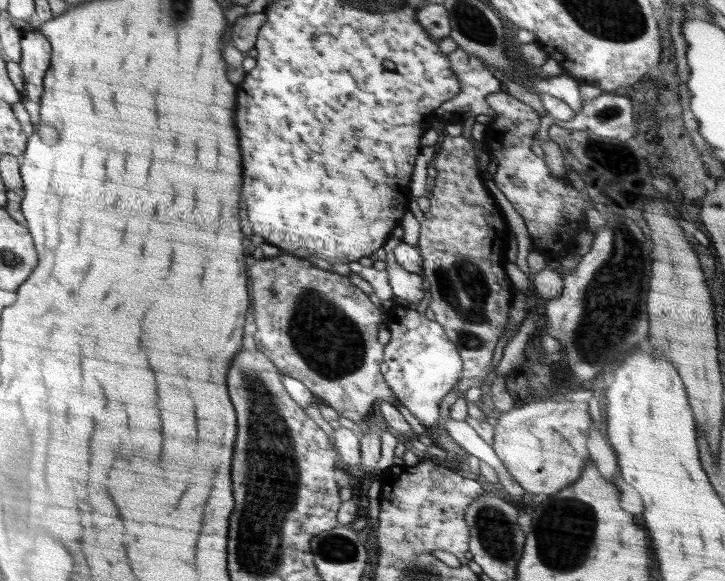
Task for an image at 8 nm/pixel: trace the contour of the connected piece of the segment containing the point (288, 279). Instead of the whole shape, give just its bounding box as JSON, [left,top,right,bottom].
[248,252,400,424]

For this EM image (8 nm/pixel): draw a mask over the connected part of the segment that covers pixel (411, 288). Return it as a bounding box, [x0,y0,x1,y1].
[381,234,424,303]

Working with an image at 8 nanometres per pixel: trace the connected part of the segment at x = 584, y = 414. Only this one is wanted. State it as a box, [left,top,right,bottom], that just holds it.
[492,395,592,494]

